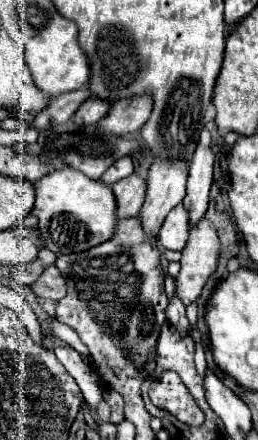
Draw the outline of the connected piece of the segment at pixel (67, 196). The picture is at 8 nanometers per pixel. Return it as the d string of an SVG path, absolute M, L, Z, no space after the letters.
M75 168L51 170L35 186L35 206L31 210L37 216L37 230L43 244L55 254L71 254L89 250L105 242L115 228L115 200L111 188L101 180L89 180Z

